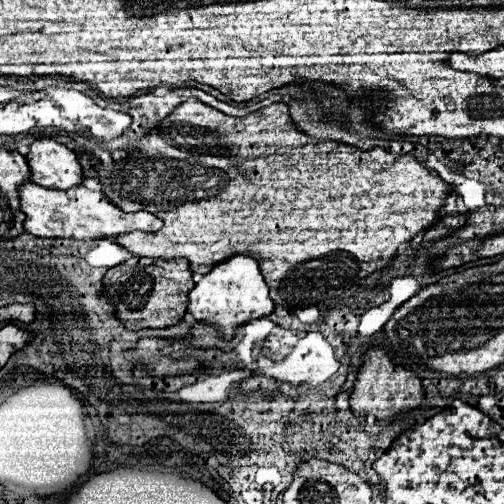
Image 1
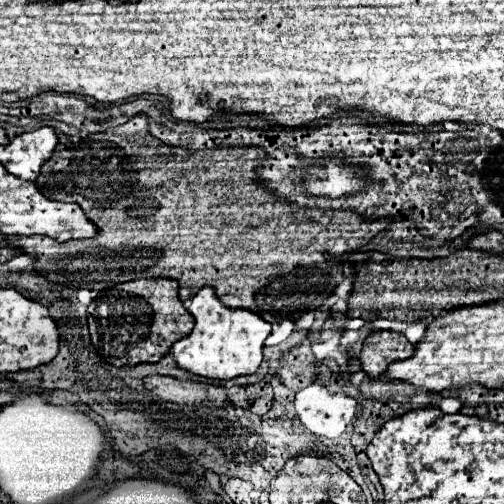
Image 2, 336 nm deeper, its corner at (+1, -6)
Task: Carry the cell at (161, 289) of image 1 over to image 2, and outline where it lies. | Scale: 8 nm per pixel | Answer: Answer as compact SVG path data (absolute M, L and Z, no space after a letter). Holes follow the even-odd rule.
M142 278L102 290L88 306L90 338L98 354L114 366L158 362L172 344L184 338L194 322L178 298L178 284L172 278Z

